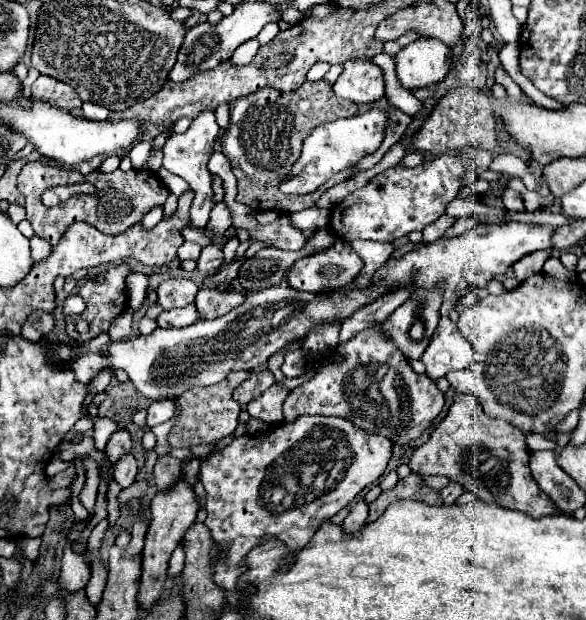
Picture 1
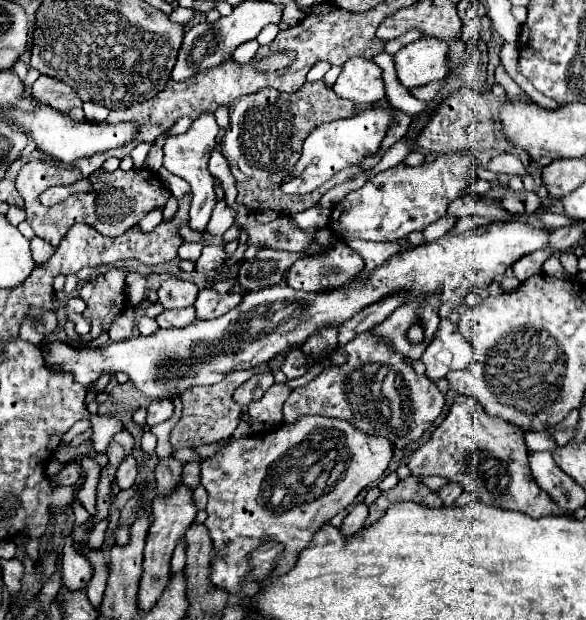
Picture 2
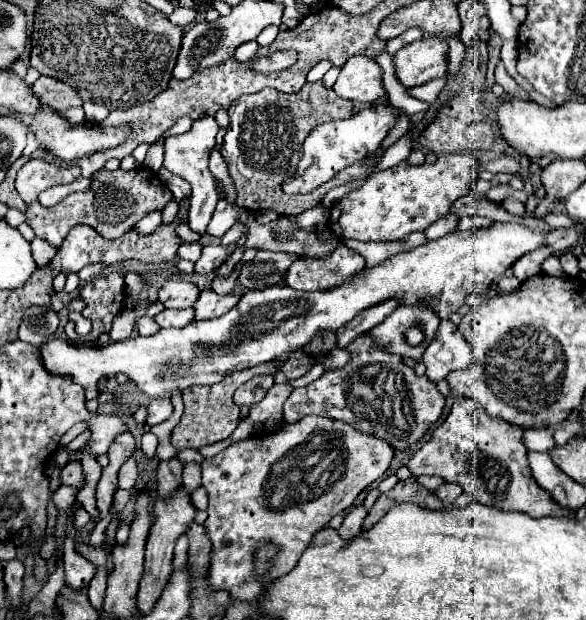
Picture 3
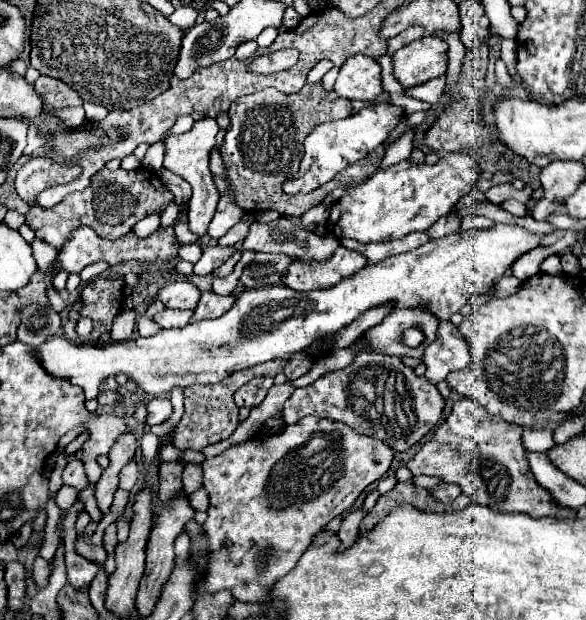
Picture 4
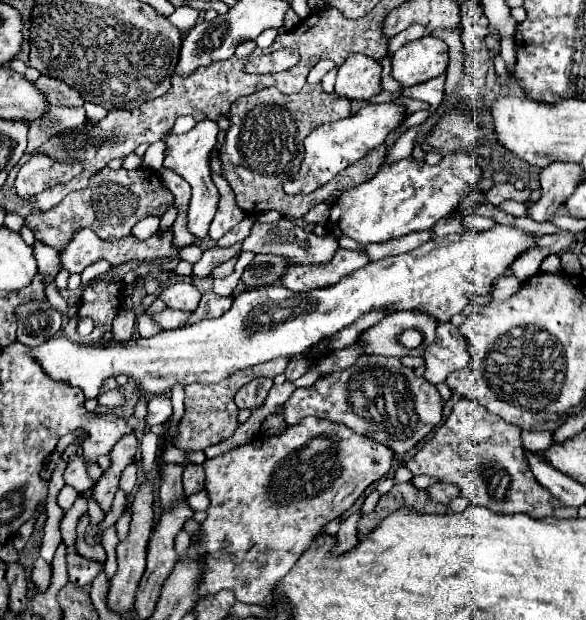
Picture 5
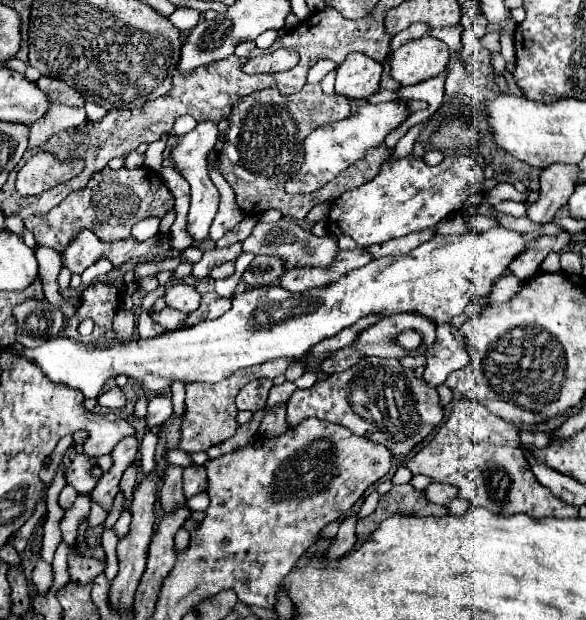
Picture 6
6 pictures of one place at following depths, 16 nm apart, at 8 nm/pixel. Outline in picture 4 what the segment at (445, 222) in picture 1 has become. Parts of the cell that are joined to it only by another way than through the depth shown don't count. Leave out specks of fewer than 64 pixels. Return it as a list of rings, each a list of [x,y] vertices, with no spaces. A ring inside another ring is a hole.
[[[456,213],[449,214],[447,217],[440,218],[428,230],[430,239],[441,238],[448,234],[460,233],[461,217]]]

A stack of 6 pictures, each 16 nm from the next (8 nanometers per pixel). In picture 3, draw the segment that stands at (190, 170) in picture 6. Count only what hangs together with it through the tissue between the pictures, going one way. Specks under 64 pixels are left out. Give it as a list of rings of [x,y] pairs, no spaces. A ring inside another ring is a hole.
[[[202,116],[192,124],[192,128],[186,134],[180,136],[168,136],[164,140],[164,160],[163,167],[170,172],[182,176],[190,186],[192,186],[192,196],[190,196],[190,208],[188,208],[188,226],[192,232],[204,236],[208,222],[214,214],[214,208],[218,204],[218,192],[214,184],[214,176],[208,170],[208,158],[212,148],[216,146],[216,134],[218,134],[218,124],[210,116]]]

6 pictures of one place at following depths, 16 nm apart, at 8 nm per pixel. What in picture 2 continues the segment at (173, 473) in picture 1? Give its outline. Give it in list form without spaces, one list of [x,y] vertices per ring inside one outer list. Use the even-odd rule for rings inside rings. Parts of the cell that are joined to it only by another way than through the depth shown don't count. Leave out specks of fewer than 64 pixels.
[[[176,458],[160,460],[156,466],[156,490],[160,496],[170,494],[182,482],[182,462]]]

